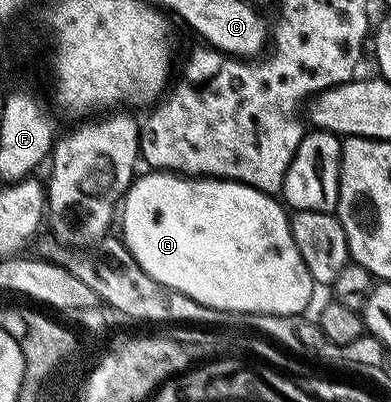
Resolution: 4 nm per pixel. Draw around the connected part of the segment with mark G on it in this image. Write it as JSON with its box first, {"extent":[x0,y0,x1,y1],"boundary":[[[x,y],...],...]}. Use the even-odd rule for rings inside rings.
{"extent":[119,172,315,316],"boundary":[[[145,172],[136,179],[133,185],[125,191],[123,205],[119,210],[120,237],[125,247],[135,256],[139,268],[147,272],[159,284],[172,290],[183,292],[191,296],[191,300],[199,300],[199,304],[210,306],[212,310],[225,310],[230,316],[242,314],[299,314],[304,315],[309,301],[313,298],[315,283],[311,272],[307,272],[307,264],[303,264],[303,256],[299,256],[299,248],[295,248],[295,240],[289,231],[290,215],[285,214],[286,207],[272,194],[264,194],[242,182],[226,182],[224,178],[199,178],[196,176],[182,176],[176,172]]]}

